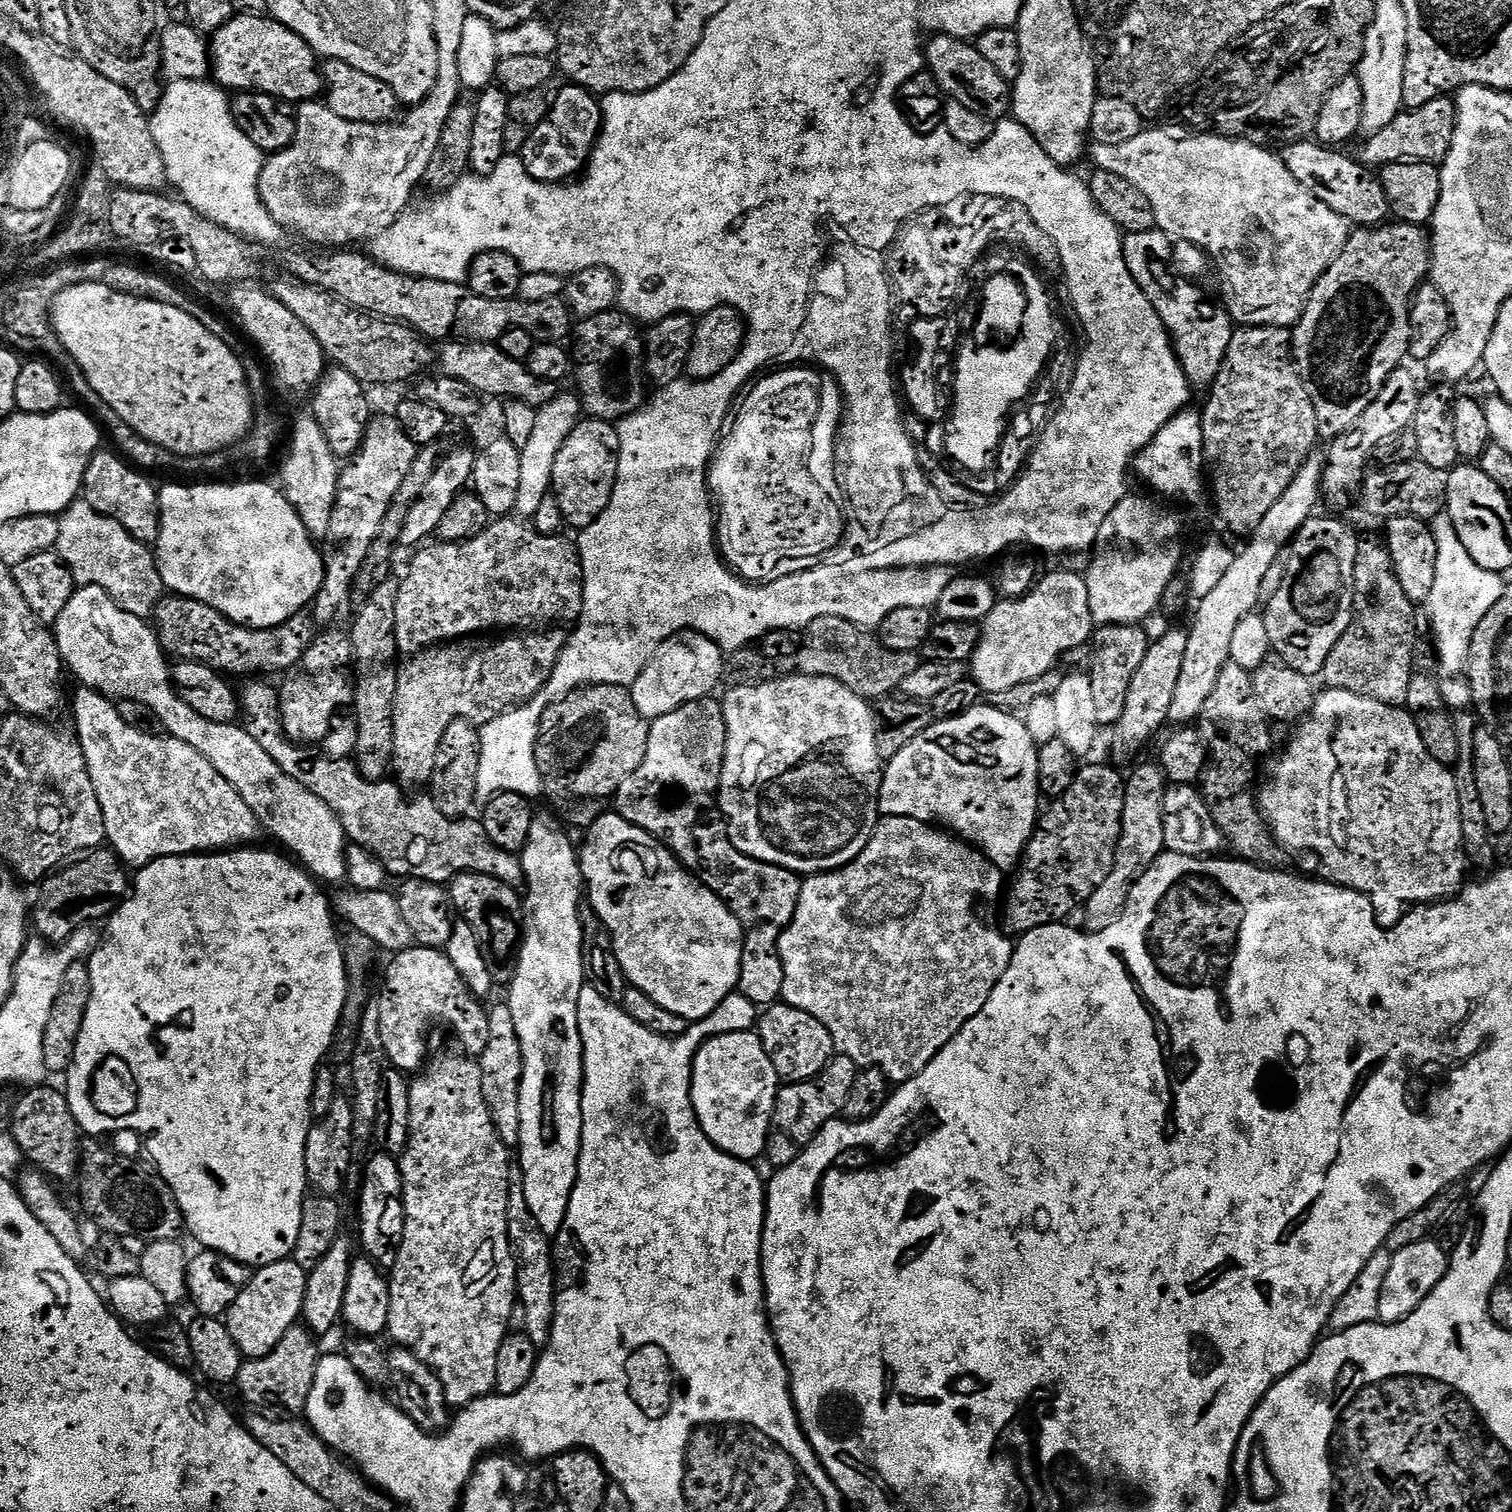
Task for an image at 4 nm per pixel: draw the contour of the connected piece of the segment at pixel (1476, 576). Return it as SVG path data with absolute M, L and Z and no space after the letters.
M1469 556L1461 557L1462 564L1454 567L1437 557L1434 570L1434 587L1426 605L1430 616L1432 636L1440 662L1443 677L1457 677L1466 668L1474 630L1478 623L1493 609L1504 596L1506 587L1499 573L1483 570Z

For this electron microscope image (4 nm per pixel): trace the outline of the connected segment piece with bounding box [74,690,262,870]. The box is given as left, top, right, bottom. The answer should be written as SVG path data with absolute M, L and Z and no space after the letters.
M80 690L76 696L74 732L84 751L88 773L102 806L107 843L129 869L145 868L150 862L167 856L215 854L237 846L248 846L262 832L256 812L246 806L242 794L234 790L234 786L200 751L171 734L160 736L126 726L122 714L118 714L116 704L109 697L95 690Z

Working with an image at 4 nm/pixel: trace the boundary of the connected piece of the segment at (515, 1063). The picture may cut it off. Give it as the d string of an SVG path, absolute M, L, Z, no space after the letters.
M507 1007L491 1009L488 1020L490 1038L486 1050L478 1058L484 1075L484 1097L500 1137L509 1146L520 1143L520 1079L524 1073L524 1055L520 1049L520 1034Z

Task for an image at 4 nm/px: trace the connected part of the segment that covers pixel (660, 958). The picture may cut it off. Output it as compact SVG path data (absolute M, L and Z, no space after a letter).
M611 810L605 811L593 824L588 825L586 835L588 837L584 840L584 848L582 844L578 852L582 884L586 889L586 896L592 899L592 904L596 907L601 922L612 931L610 947L617 962L622 966L625 981L631 987L645 992L654 1002L658 1002L658 1006L670 1010L670 1014L681 1016L685 1022L705 1020L727 996L733 995L737 991L740 983L740 963L744 957L744 927L738 922L736 915L729 910L728 905L715 896L701 880L696 879L676 859L676 855L669 848L654 839L646 830L635 828L633 824L624 819L623 815L616 813L615 816Z

